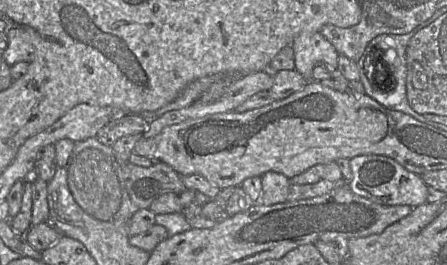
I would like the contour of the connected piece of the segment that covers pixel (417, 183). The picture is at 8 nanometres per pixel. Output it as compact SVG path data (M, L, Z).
M359 155L349 159L352 179L347 183L357 195L386 205L409 205L417 207L427 202L427 185L421 176L408 171L396 160L383 155Z

